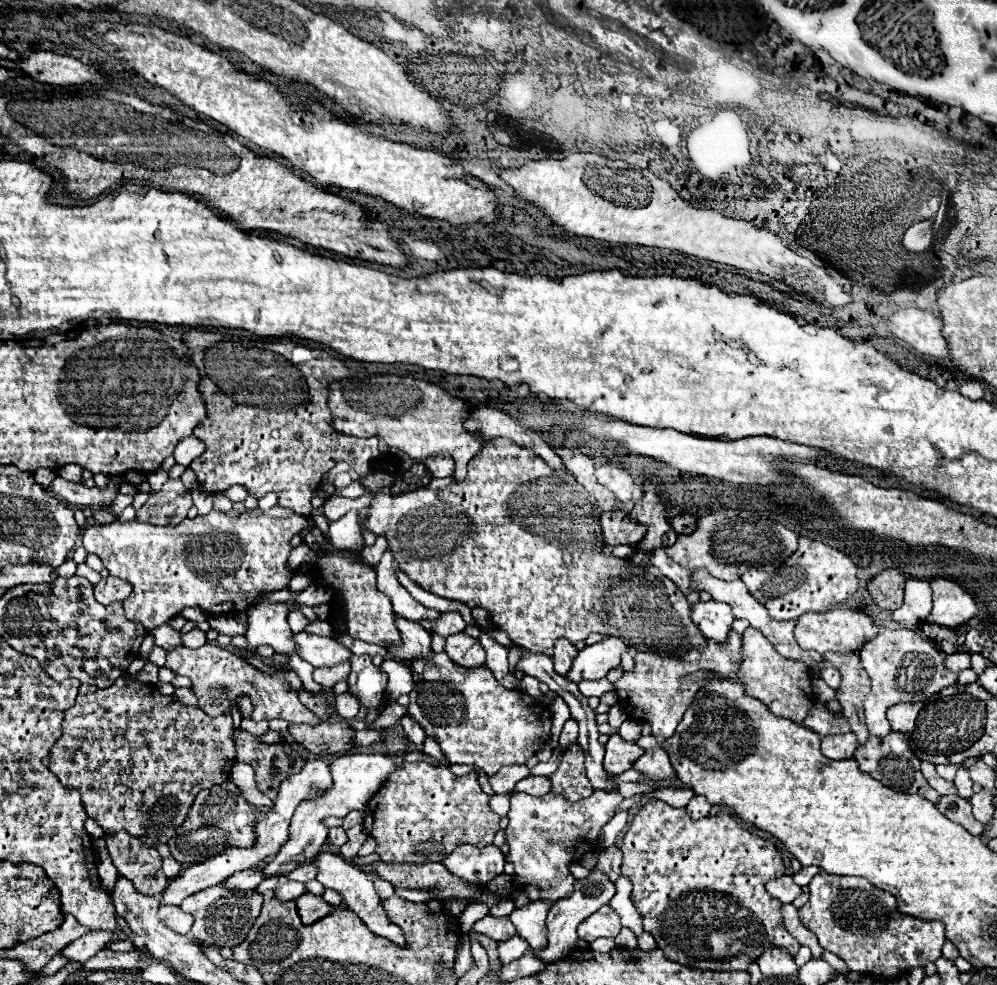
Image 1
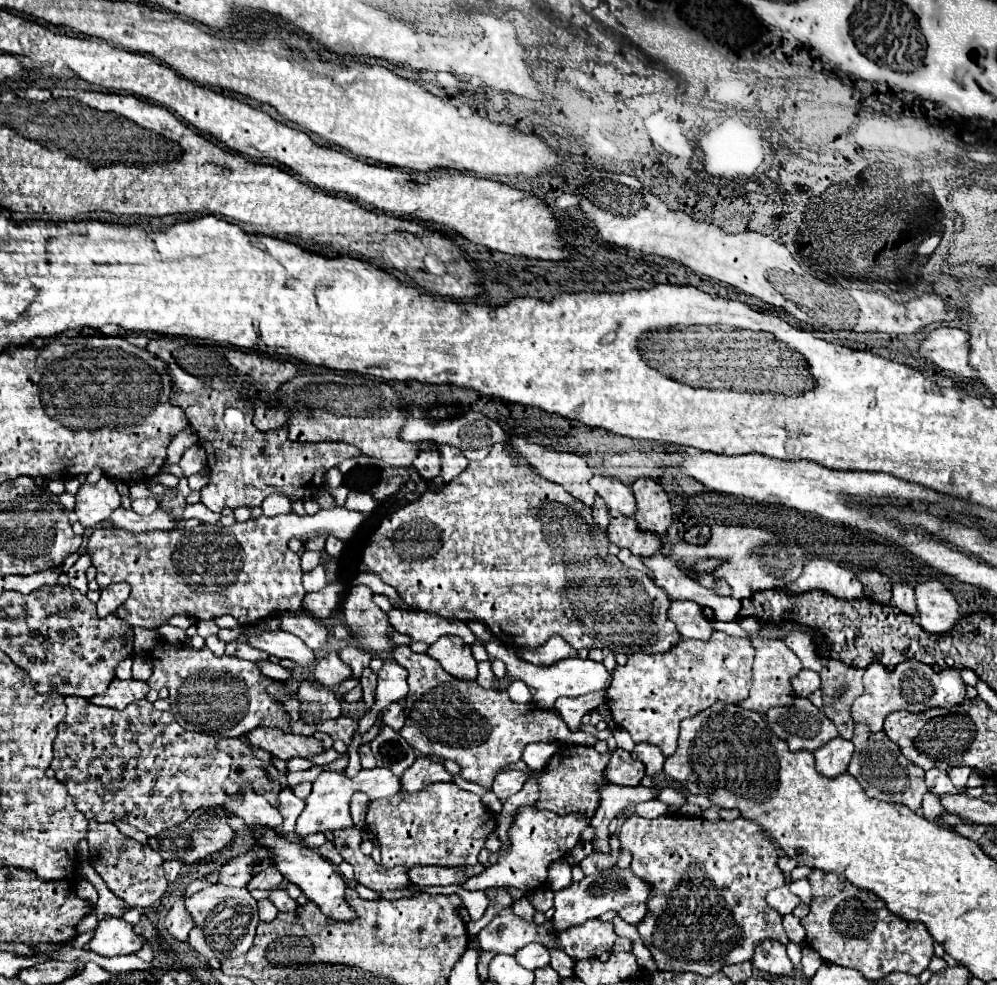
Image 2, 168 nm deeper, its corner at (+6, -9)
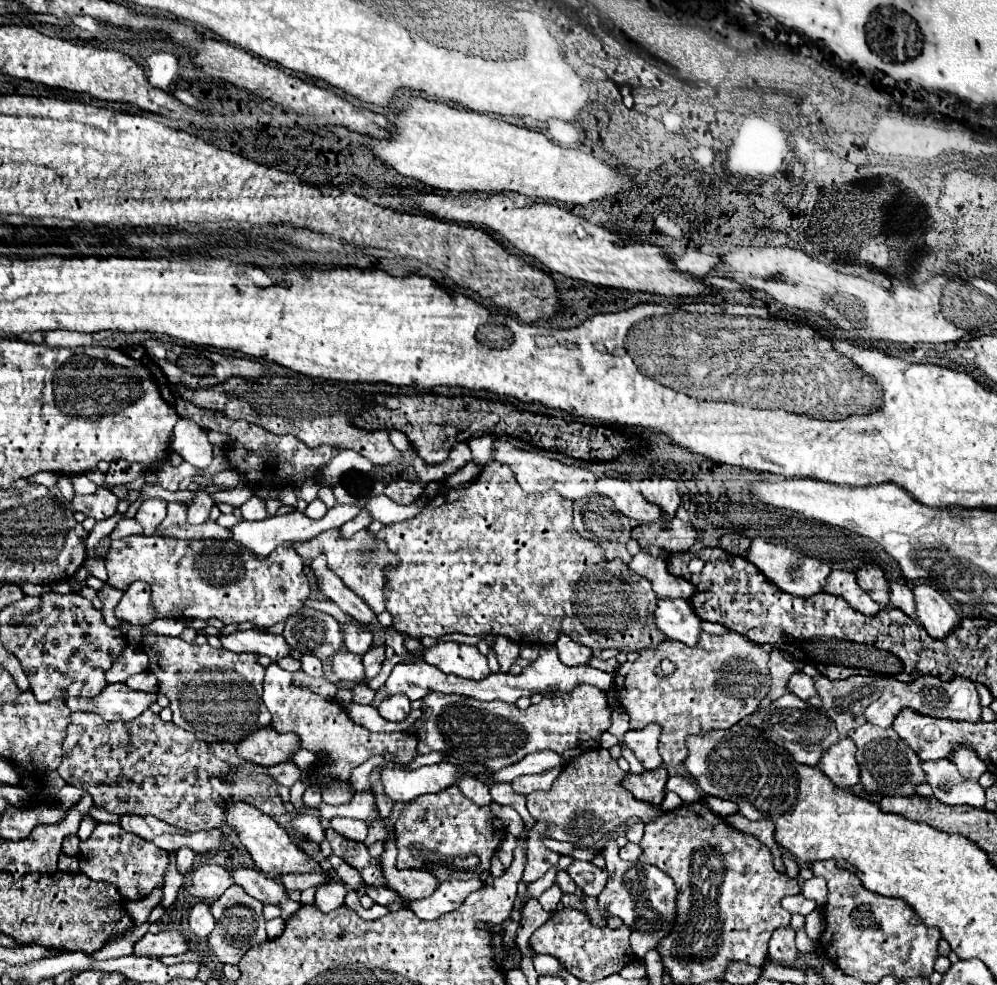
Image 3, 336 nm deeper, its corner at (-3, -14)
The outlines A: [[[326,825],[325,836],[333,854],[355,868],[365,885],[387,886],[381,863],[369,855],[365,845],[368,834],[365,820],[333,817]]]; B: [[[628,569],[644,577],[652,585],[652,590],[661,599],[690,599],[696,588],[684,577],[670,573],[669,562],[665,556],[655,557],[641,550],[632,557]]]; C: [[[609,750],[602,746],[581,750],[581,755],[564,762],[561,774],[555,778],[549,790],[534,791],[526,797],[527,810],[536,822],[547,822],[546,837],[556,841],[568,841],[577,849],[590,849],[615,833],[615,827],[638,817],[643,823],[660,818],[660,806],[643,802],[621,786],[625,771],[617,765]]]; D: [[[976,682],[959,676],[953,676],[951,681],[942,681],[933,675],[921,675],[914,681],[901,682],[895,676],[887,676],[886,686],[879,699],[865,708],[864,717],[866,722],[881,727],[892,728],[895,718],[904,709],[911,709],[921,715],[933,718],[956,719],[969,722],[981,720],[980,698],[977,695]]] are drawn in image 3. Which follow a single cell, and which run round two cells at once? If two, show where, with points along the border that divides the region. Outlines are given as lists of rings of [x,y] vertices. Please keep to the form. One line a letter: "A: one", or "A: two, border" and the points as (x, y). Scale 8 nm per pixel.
A: two, border (327, 827), (331, 827), (344, 837), (364, 842)
B: one
C: one
D: one

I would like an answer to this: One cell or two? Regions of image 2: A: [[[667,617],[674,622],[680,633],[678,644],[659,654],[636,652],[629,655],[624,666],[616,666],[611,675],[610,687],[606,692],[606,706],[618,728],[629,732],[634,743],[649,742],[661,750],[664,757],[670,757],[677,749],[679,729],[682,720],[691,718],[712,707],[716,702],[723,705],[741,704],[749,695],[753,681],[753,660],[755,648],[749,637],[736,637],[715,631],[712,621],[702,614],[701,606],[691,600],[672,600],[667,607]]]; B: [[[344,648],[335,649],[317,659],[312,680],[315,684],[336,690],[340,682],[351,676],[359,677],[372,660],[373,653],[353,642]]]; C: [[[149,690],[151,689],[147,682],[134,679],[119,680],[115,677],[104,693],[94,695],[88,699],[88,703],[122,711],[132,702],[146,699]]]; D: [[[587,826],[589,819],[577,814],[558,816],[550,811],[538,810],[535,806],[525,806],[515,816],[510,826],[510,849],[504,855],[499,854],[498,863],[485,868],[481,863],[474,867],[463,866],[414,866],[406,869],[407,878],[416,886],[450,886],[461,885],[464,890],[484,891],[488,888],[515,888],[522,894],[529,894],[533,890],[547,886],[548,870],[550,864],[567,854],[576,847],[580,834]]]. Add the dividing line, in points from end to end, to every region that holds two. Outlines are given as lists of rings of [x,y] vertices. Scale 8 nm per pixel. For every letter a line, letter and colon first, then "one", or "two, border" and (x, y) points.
A: two, border (715, 631), (702, 640), (692, 638), (681, 639)
B: two, border (338, 649), (339, 657), (351, 669), (353, 675)
C: one
D: two, border (485, 869), (480, 873), (469, 876), (460, 884)

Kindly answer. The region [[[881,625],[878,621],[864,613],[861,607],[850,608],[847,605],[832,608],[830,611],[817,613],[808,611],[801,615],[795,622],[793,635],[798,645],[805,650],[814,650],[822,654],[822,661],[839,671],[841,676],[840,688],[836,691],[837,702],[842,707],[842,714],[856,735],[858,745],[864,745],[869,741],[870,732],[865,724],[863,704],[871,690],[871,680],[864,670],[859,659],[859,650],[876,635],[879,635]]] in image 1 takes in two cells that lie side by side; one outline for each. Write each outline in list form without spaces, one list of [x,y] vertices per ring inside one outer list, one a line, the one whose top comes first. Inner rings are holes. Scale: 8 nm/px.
[[[847,605],[832,608],[830,611],[817,613],[808,611],[795,622],[793,635],[798,645],[805,650],[814,650],[817,653],[855,654],[860,648],[876,635],[879,635],[881,625],[878,621],[864,613],[861,607],[850,608]]]
[[[827,652],[822,654],[822,661],[839,671],[841,676],[840,688],[836,691],[837,702],[842,707],[842,714],[856,735],[858,745],[869,741],[870,732],[865,724],[863,704],[871,690],[871,680],[864,670],[859,654],[839,654]]]

